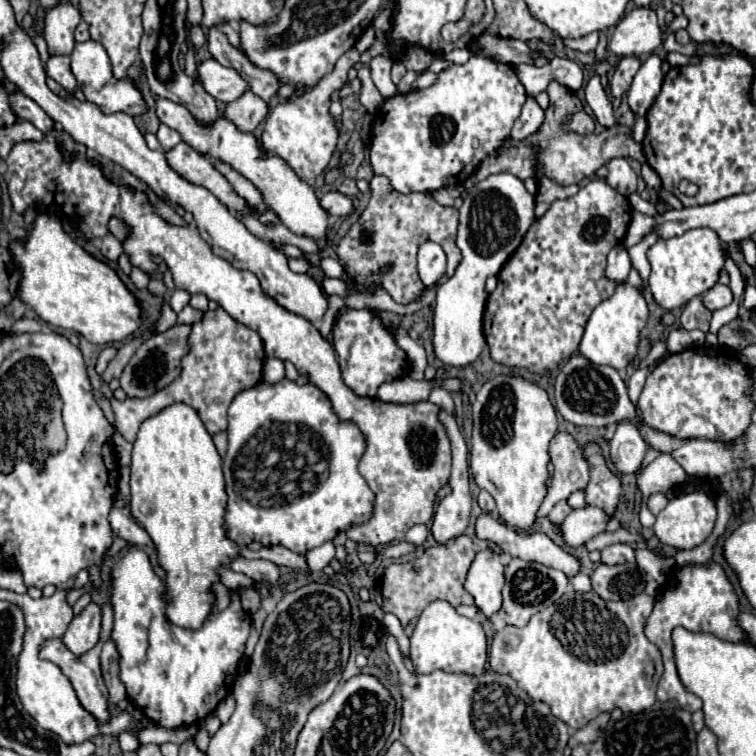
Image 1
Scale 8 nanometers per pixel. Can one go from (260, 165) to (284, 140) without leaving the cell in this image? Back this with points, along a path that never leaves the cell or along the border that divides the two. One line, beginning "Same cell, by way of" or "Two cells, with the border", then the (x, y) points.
Two cells, with the border (259, 138), (259, 147), (263, 155), (281, 158), (304, 182), (314, 184)

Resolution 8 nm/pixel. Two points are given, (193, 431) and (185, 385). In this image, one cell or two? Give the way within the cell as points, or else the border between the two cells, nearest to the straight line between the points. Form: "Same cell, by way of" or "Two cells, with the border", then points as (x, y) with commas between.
Two cells, with the border (138, 431), (140, 424), (146, 418), (157, 414), (157, 411), (170, 406), (170, 404), (183, 402), (196, 410), (206, 430), (213, 435)

